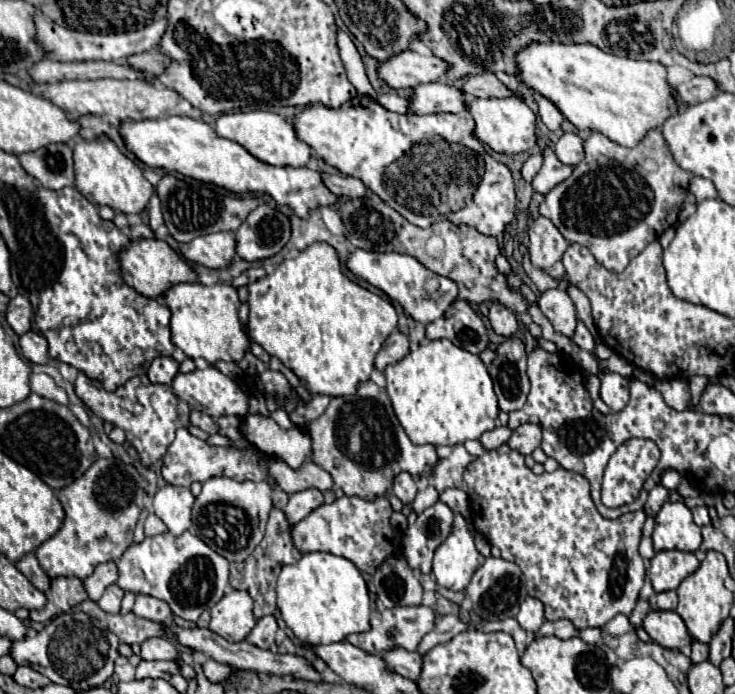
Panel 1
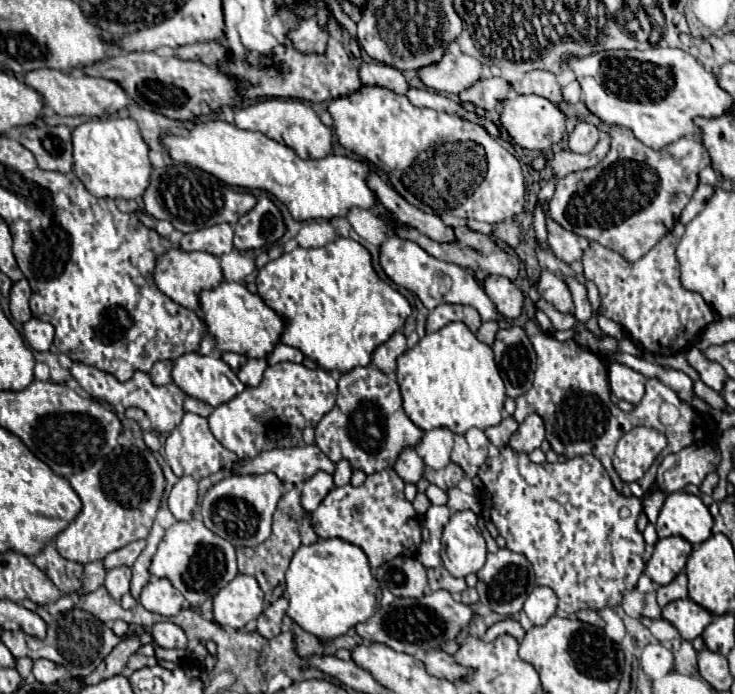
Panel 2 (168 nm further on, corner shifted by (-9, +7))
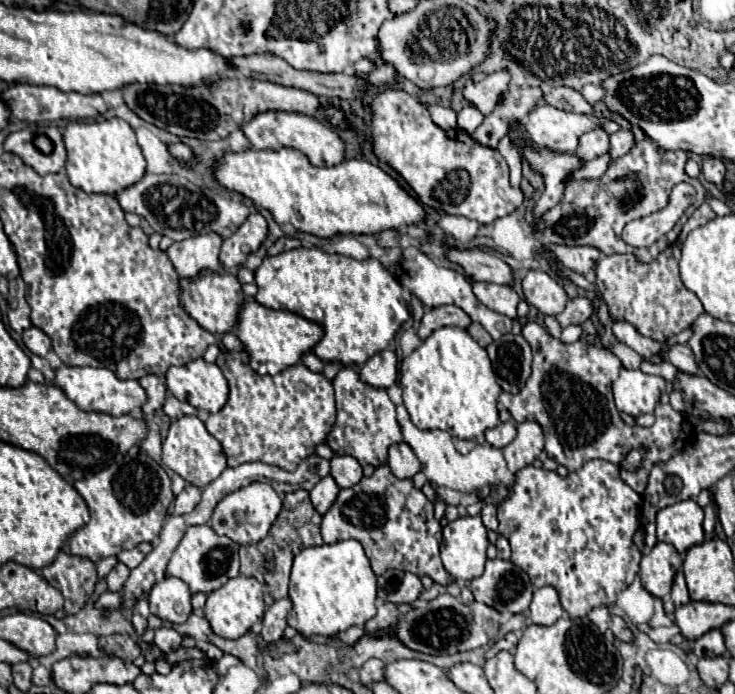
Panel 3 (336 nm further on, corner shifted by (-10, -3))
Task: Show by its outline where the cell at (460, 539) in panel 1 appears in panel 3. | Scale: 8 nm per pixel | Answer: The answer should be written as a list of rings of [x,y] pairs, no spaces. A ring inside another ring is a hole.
[[[462,516],[444,526],[440,558],[454,580],[478,578],[486,562],[486,528],[480,516]]]

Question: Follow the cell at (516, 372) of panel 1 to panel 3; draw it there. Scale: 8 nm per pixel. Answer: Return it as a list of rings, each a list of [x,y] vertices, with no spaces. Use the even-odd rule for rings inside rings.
[[[504,334],[500,340],[486,346],[486,352],[492,360],[494,374],[502,390],[516,394],[530,378],[532,364],[532,350],[524,336]]]

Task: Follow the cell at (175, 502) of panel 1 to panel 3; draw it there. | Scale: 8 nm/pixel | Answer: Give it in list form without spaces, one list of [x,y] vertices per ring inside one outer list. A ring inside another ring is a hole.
[[[186,486],[174,500],[174,512],[176,514],[188,514],[190,510],[196,508],[196,504],[200,502],[200,488],[196,486]]]

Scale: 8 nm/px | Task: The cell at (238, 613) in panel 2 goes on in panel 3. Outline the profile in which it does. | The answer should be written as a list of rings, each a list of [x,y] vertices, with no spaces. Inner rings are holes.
[[[240,574],[236,578],[230,578],[230,582],[226,582],[224,586],[220,586],[218,590],[208,594],[206,606],[204,606],[204,616],[218,636],[240,638],[242,634],[246,634],[252,628],[254,622],[262,620],[264,610],[266,610],[266,604],[262,600],[262,584],[256,578]]]

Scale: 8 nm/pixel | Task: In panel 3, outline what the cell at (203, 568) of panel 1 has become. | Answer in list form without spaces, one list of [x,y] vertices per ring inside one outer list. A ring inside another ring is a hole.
[[[208,524],[202,526],[190,526],[184,534],[184,538],[180,540],[178,548],[174,550],[170,562],[168,562],[168,576],[176,576],[180,580],[184,580],[190,586],[190,592],[204,592],[210,594],[212,590],[218,590],[222,584],[226,584],[230,578],[238,576],[238,544],[226,536],[218,536],[214,534],[214,530]],[[210,552],[210,554],[208,554]],[[208,558],[210,558],[210,566],[208,566]]]

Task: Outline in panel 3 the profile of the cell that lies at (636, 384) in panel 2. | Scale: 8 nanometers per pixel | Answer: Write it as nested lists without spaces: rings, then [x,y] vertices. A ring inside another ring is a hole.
[[[622,368],[620,376],[612,384],[616,408],[630,416],[654,412],[666,388],[668,386],[664,378],[644,374],[642,370],[628,370],[628,368]]]

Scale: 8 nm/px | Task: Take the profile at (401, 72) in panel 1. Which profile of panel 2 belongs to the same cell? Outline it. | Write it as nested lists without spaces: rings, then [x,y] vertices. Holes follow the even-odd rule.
[[[456,42],[449,43],[445,56],[437,64],[427,64],[417,70],[421,82],[437,92],[459,94],[481,78],[481,64],[465,56]]]

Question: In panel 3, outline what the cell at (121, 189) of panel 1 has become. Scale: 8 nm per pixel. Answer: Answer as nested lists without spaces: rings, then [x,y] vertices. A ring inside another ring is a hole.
[[[120,118],[100,122],[68,122],[62,138],[66,146],[66,174],[74,186],[88,194],[120,192],[136,184],[146,172],[146,160],[136,142],[134,130]]]

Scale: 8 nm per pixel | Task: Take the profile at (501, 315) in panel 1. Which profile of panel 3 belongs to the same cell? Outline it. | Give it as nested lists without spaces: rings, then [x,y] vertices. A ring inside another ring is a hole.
[[[472,282],[472,292],[490,310],[506,314],[508,318],[516,318],[516,306],[520,298],[510,286],[498,286],[490,282]]]

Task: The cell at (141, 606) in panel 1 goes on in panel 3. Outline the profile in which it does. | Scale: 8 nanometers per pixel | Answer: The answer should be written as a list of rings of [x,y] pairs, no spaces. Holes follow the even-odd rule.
[[[164,578],[150,590],[150,604],[156,608],[156,616],[172,624],[182,624],[192,612],[190,588],[178,578]]]

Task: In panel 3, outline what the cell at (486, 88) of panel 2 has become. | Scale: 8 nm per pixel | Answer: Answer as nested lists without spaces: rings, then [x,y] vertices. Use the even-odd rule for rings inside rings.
[[[510,88],[510,92],[504,94],[500,104],[492,114],[484,118],[482,124],[471,135],[476,142],[488,148],[496,148],[498,142],[508,134],[508,128],[514,120],[526,118],[530,110],[542,100],[542,90],[540,88]]]

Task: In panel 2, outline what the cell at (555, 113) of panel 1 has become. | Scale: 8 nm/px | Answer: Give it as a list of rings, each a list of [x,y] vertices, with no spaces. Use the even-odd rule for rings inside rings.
[[[571,82],[563,88],[563,96],[565,96],[565,102],[567,104],[577,104],[581,100],[581,86],[579,82]]]

